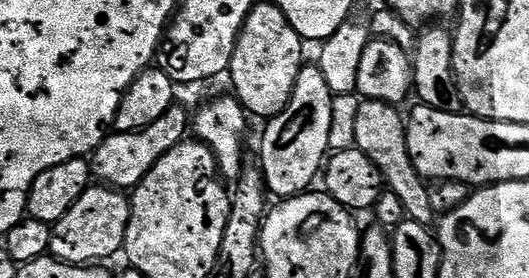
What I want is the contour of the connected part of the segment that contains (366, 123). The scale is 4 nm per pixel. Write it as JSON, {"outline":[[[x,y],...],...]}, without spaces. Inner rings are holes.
{"outline":[[[362,101],[358,108],[358,116],[355,117],[355,146],[373,161],[375,168],[379,168],[388,193],[399,196],[399,201],[403,203],[405,209],[406,219],[432,227],[435,222],[433,198],[425,187],[428,186],[426,179],[422,178],[411,164],[405,135],[407,122],[403,114],[397,110],[400,109],[388,102]]]}

